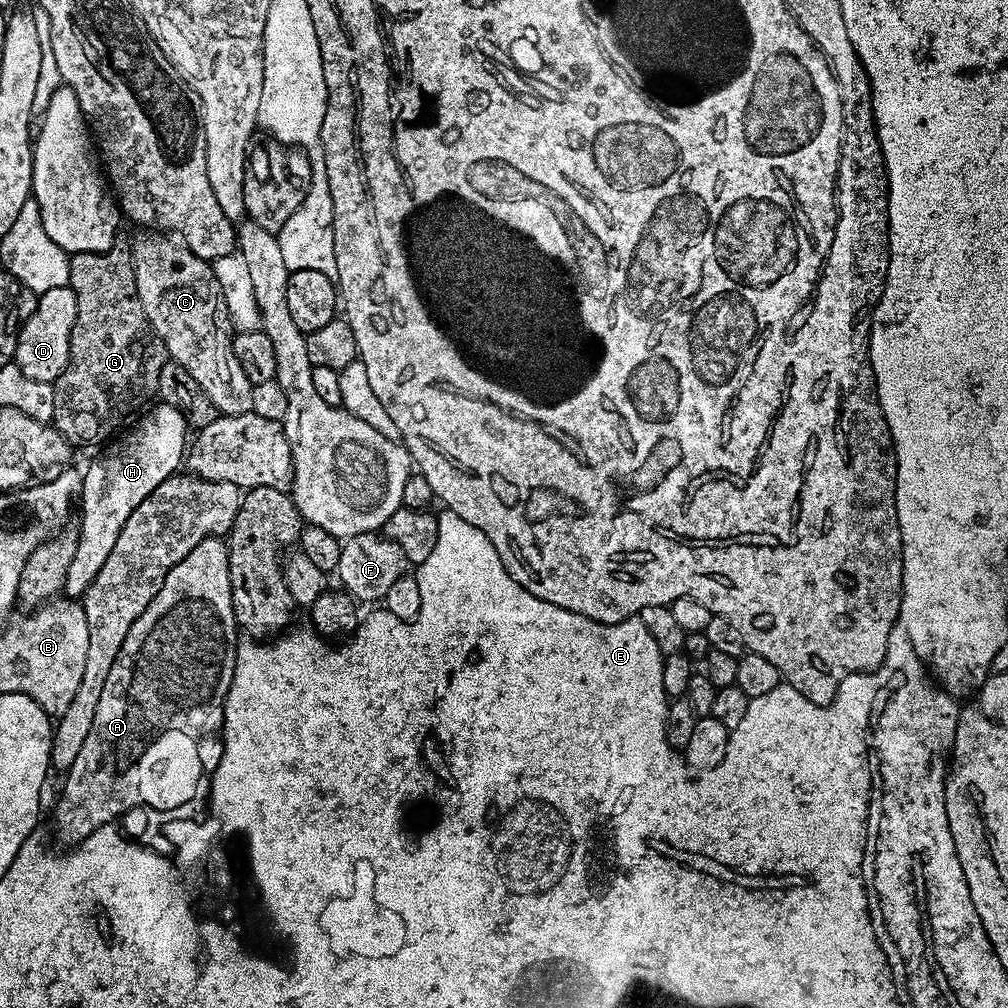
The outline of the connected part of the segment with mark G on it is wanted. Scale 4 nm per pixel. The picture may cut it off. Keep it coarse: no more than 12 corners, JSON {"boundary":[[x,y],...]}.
{"boundary":[[132,245],[68,260],[78,314],[51,423],[107,441],[166,363]]}

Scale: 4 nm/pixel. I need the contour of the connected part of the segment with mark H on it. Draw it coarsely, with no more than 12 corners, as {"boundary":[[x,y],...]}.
{"boundary":[[163,402],[88,469],[65,597],[83,597],[126,518],[185,463]]}

